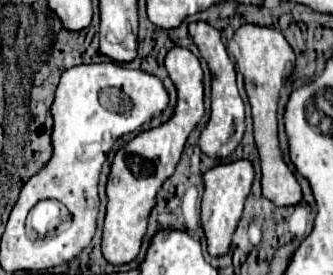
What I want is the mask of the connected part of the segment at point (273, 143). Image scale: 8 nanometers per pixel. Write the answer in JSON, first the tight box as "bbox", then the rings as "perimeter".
{"bbox":[234,25,302,205],"perimeter":[[[242,25],[234,33],[234,41],[238,43],[242,51],[242,59],[236,65],[244,77],[246,95],[252,107],[254,141],[256,141],[256,149],[260,155],[260,167],[262,167],[262,195],[276,205],[296,205],[302,193],[300,193],[300,185],[294,173],[286,167],[280,155],[278,125],[276,125],[276,97],[278,97],[278,91],[282,89],[284,79],[294,69],[294,59],[296,59],[294,51],[280,31],[260,27],[260,25]]]}

